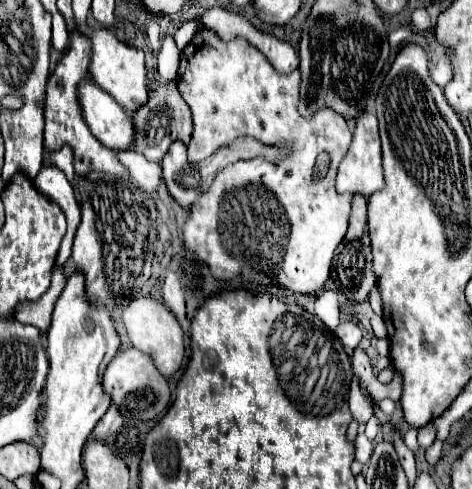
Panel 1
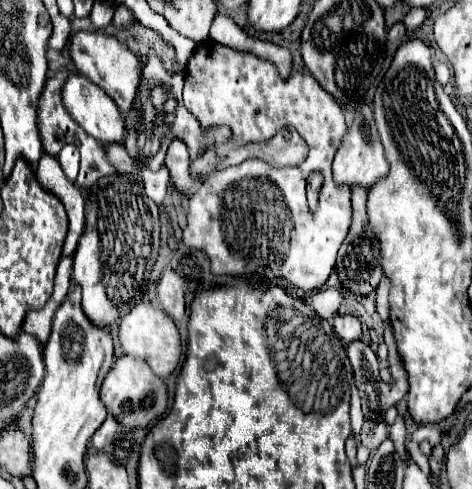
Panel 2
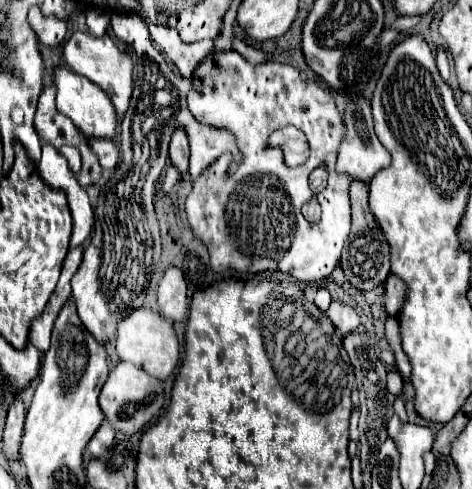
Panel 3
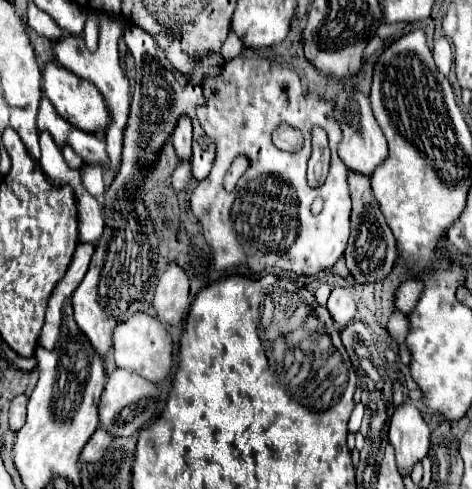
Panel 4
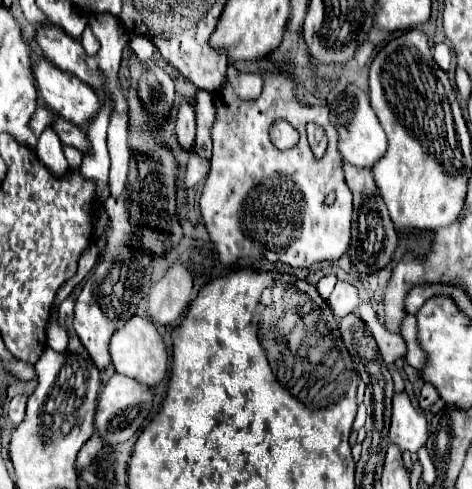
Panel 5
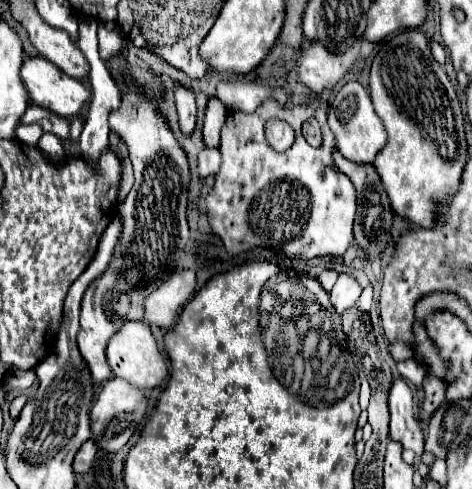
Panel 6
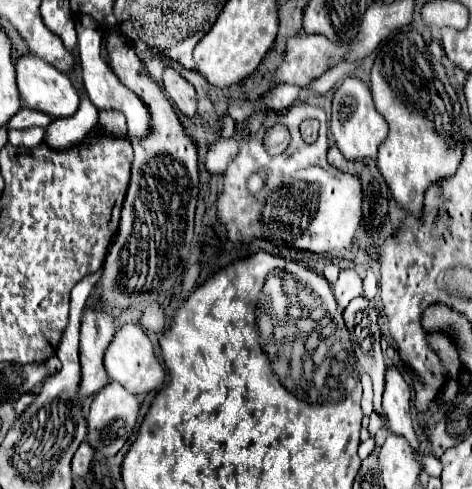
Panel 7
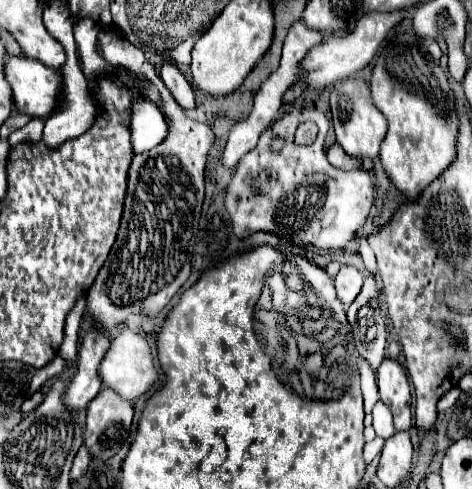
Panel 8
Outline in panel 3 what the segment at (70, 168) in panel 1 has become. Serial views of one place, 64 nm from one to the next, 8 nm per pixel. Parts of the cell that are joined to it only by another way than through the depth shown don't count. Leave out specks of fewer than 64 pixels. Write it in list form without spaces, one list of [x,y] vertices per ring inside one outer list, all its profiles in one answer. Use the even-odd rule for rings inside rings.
[[[64,146],[60,152],[62,152],[62,156],[68,160],[70,168],[72,168],[74,172],[78,172],[78,170],[80,170],[80,166],[82,166],[82,160],[80,160],[80,150],[78,150],[78,148],[72,148],[72,146]]]

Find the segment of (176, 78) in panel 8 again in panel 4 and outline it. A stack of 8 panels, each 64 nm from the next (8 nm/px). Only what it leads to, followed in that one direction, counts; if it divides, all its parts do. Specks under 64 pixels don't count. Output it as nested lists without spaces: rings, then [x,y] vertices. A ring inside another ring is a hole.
[[[186,114],[176,124],[172,140],[174,140],[174,148],[176,148],[178,158],[190,160],[190,156],[192,156],[192,120]]]

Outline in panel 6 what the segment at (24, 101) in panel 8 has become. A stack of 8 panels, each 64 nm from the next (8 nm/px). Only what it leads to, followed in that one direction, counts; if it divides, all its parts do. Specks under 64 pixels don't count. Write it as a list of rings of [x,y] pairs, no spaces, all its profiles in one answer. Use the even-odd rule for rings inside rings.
[[[42,56],[26,58],[24,64],[22,64],[22,68],[20,68],[20,78],[22,78],[22,84],[24,84],[24,88],[26,88],[32,104],[48,108],[54,114],[58,114],[62,118],[68,118],[68,120],[74,118],[74,116],[78,116],[78,114],[82,114],[84,106],[90,100],[90,90],[82,82],[78,82],[76,78],[66,76],[60,68],[56,68],[52,62],[44,60]]]

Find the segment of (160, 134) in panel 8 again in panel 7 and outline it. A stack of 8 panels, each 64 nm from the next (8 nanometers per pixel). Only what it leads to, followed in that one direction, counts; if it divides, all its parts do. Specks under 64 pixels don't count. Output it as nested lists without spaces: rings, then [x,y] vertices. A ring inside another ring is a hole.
[[[80,16],[76,22],[76,34],[78,34],[78,58],[80,58],[80,66],[82,66],[82,80],[84,80],[86,92],[90,96],[90,100],[94,102],[94,106],[98,110],[110,110],[110,108],[120,110],[128,120],[130,136],[134,136],[134,140],[146,138],[152,132],[148,106],[144,106],[144,102],[140,102],[136,94],[130,94],[128,88],[124,88],[124,84],[120,84],[120,78],[114,76],[110,64],[104,60],[102,48],[100,48],[100,44],[102,44],[100,26],[90,16]]]

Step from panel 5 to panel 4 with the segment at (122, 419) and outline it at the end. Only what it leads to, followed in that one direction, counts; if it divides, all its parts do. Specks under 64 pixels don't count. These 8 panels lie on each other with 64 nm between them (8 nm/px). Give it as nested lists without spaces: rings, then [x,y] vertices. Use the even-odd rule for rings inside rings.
[[[116,368],[102,390],[102,400],[100,400],[100,426],[112,436],[132,436],[136,430],[140,430],[156,412],[156,402],[158,402],[158,388],[156,384],[144,380],[136,372],[128,372],[122,368]]]

